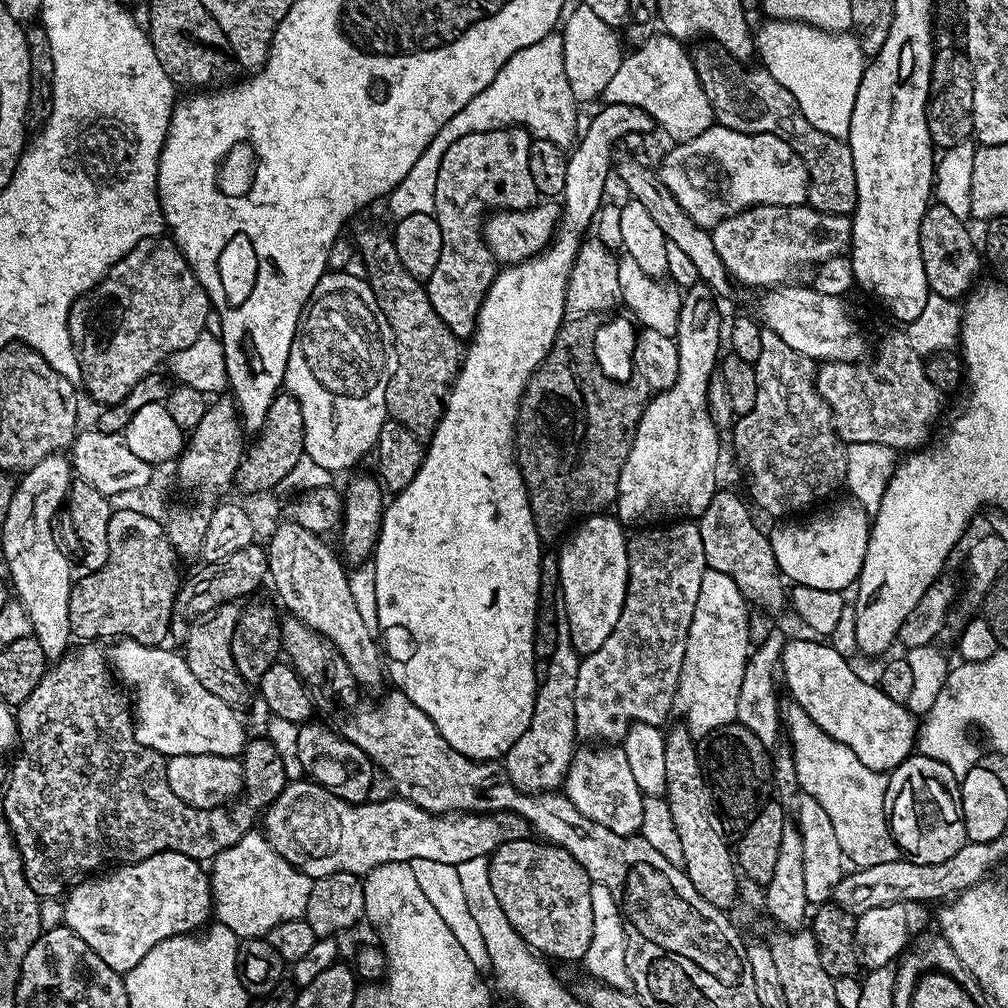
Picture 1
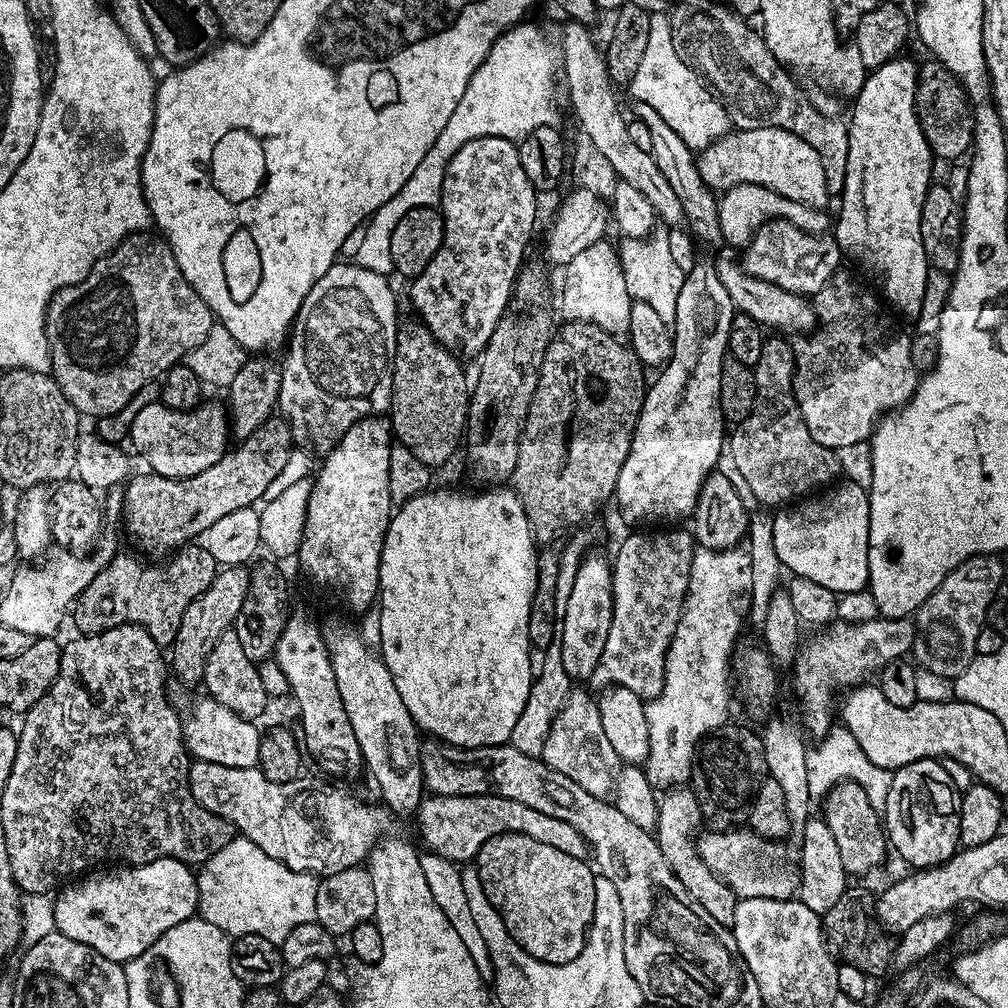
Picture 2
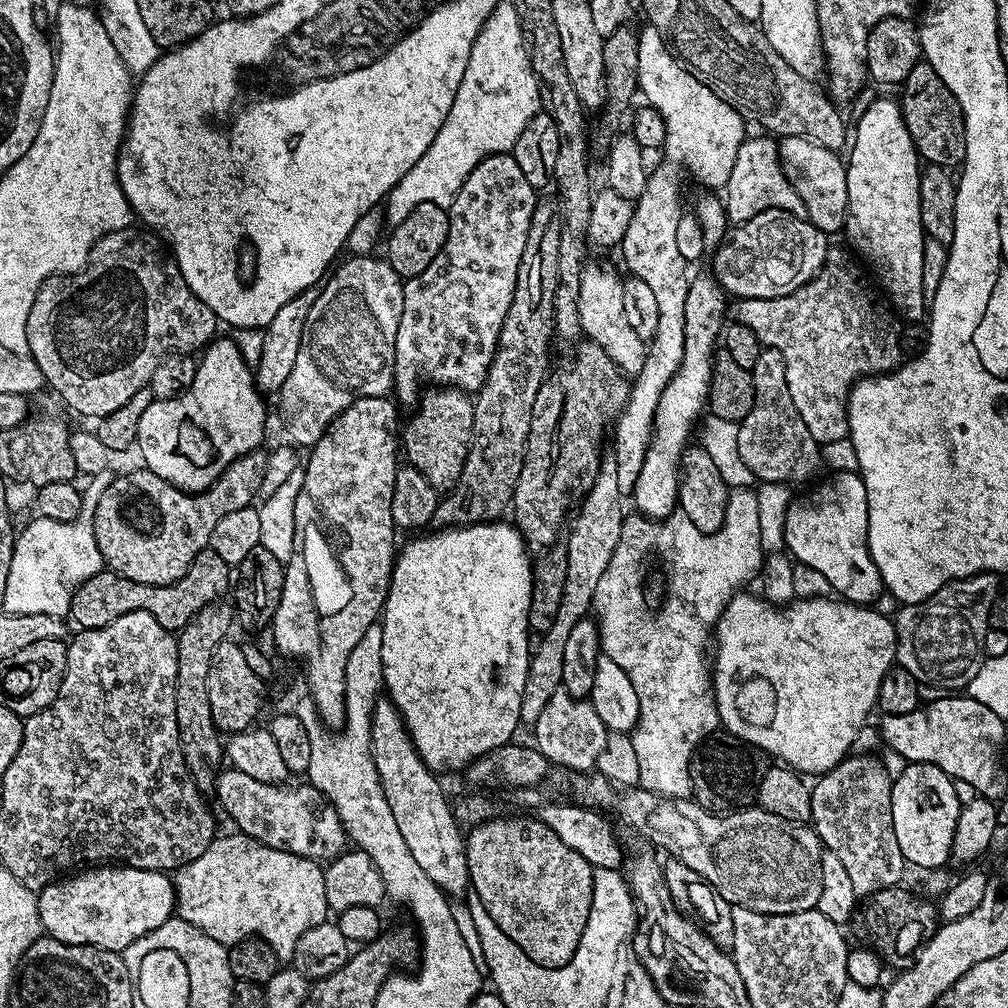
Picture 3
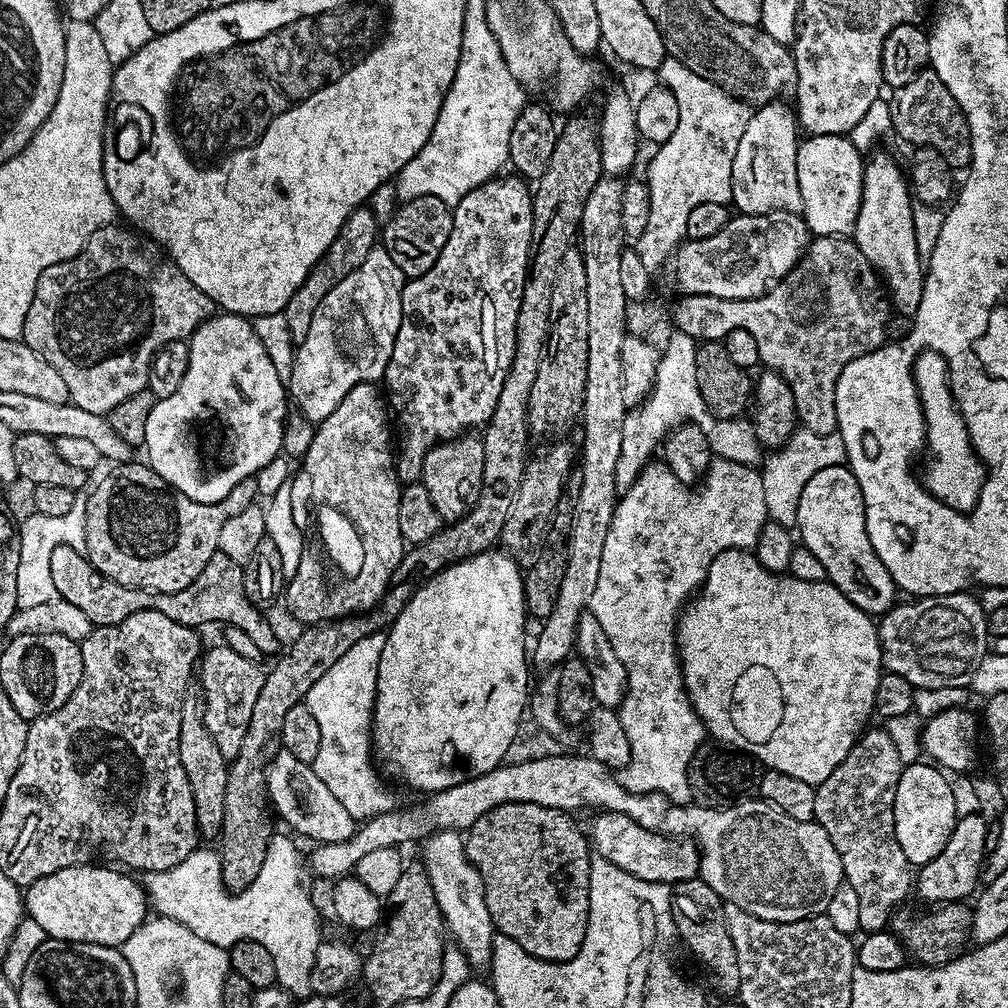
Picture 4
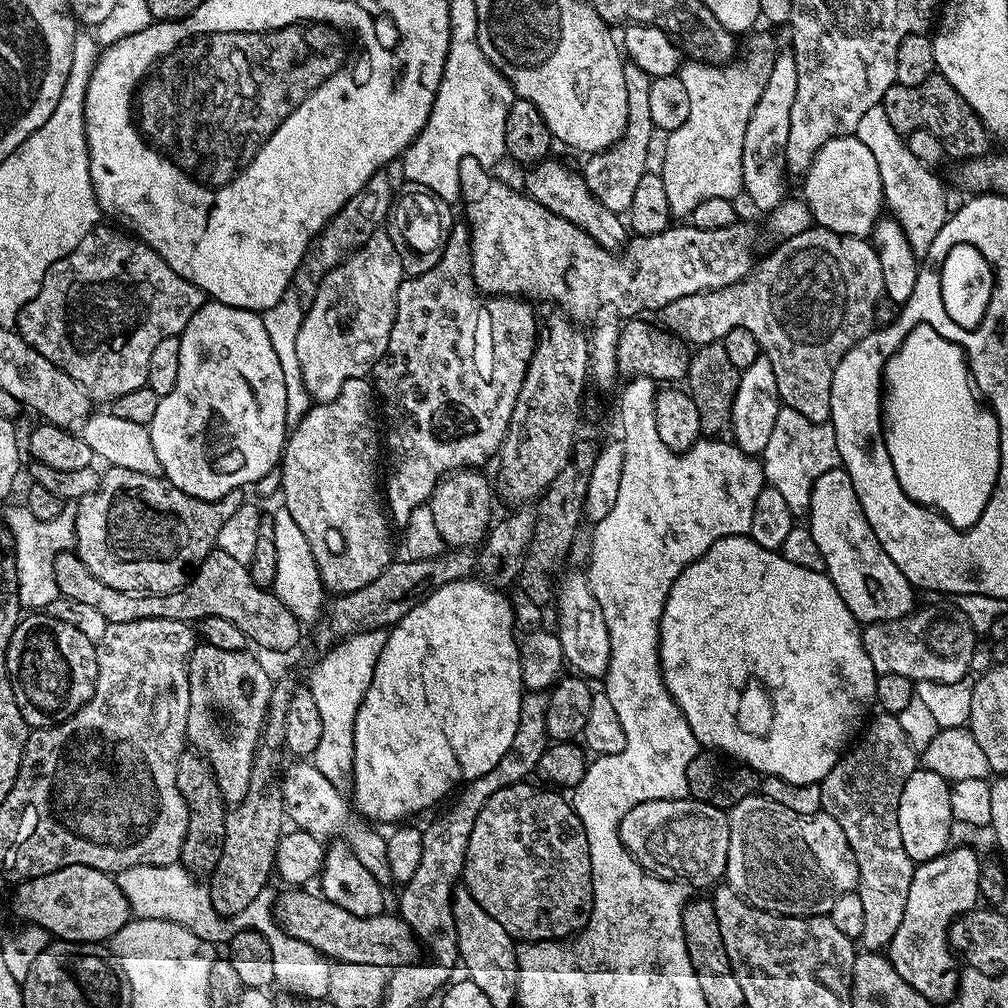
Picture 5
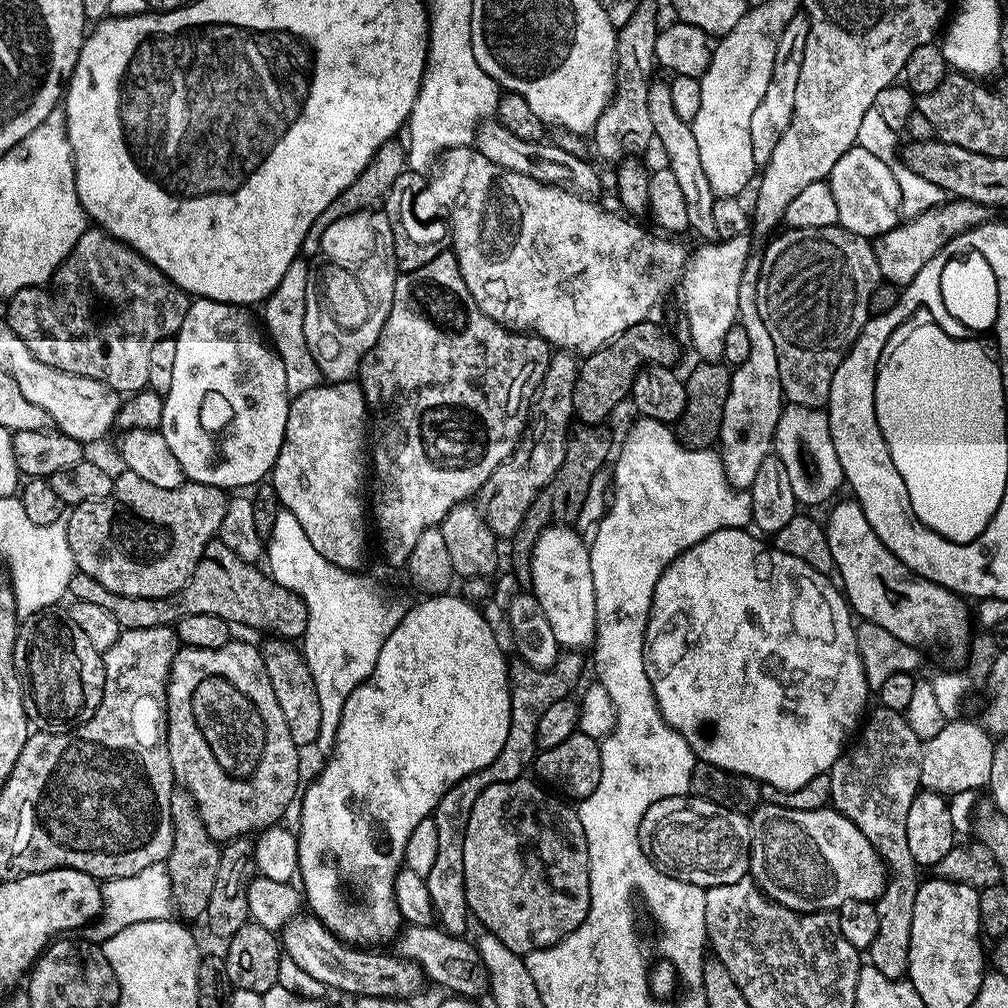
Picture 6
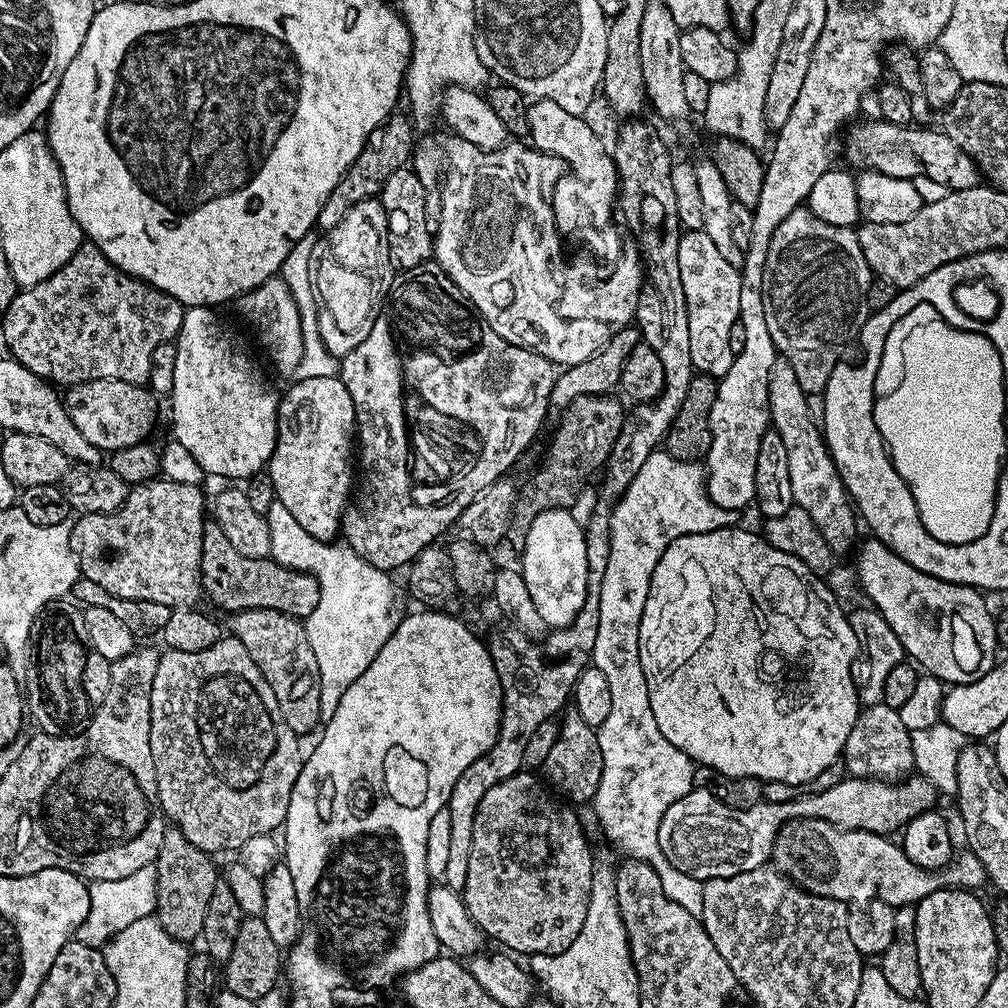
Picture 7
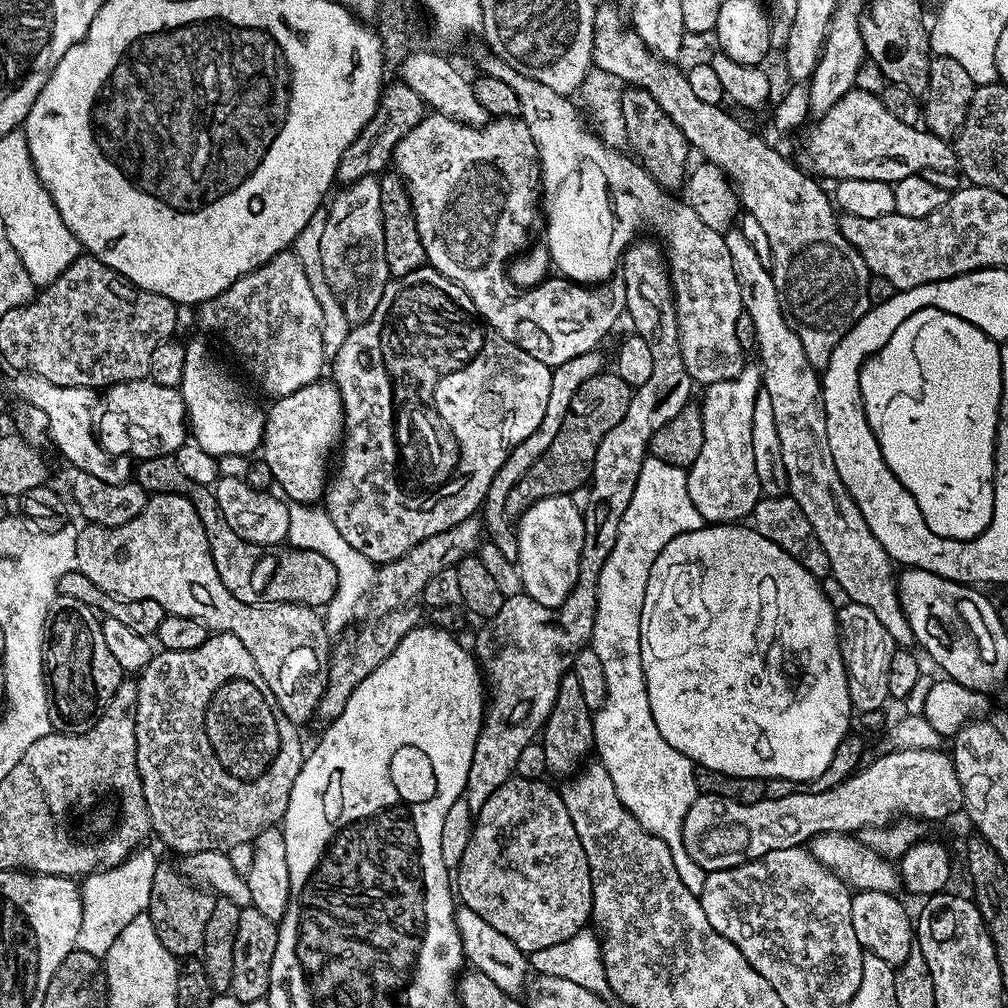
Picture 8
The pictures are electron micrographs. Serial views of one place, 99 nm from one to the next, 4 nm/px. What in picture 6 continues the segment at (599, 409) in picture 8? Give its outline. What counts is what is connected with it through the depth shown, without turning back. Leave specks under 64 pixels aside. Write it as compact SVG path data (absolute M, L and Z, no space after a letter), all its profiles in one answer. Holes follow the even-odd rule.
M587 422L573 427L568 437L566 458L562 458L562 466L550 478L550 482L534 498L530 510L526 510L526 518L522 518L522 526L510 538L512 544L512 572L520 586L531 585L532 551L542 534L551 524L571 525L578 518L578 510L582 510L582 502L586 502L586 493L590 490L590 482L594 482L594 474L605 467L608 460L608 436L603 427Z

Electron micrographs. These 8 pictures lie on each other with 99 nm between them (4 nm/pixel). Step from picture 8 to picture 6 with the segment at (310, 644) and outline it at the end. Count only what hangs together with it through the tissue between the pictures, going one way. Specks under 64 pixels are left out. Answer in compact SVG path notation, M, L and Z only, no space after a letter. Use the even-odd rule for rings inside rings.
M124 470L121 476L117 475L112 481L112 493L105 500L87 500L75 505L67 513L66 523L68 525L68 541L70 550L74 554L74 562L77 569L84 572L94 582L102 582L106 590L110 590L119 596L141 596L142 598L159 598L168 596L172 592L177 592L182 585L194 574L194 570L200 566L200 559L208 543L219 533L222 517L226 514L226 506L230 499L229 493L222 488L206 486L205 484L193 484L185 482L179 484L174 490L162 490L162 486L153 486L151 482L146 482L146 478L138 478L138 474ZM283 638L265 640L268 641L262 644L264 665L270 678L270 686L274 686L274 698L278 698L278 706L286 718L286 726L290 726L290 738L294 738L297 748L307 749L307 744L315 745L322 730L322 705L318 702L318 690L314 687L310 666L304 660L303 651L295 643Z

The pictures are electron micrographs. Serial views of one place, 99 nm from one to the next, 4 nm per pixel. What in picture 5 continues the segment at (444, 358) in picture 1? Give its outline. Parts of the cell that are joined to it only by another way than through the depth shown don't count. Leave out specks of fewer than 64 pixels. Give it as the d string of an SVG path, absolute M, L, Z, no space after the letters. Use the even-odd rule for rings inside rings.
M476 468L456 469L437 482L436 489L432 491L432 499L426 505L430 514L434 514L434 523L438 525L438 531L449 549L475 549L488 535L489 527L493 523L494 488L493 485L492 488L488 485L487 478L480 472L483 471Z

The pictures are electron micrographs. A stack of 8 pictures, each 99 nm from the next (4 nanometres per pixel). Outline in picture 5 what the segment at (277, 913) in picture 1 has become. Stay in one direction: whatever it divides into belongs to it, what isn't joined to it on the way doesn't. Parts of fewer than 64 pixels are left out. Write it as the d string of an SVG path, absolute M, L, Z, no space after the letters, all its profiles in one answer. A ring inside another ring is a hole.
M179 862L162 866L130 866L115 873L114 879L118 890L122 890L128 903L128 911L133 917L142 920L169 920L181 924L186 930L213 946L219 946L220 943L223 945L232 939L233 934L246 928L262 933L270 942L270 954L274 954L275 987L285 988L290 995L305 996L308 1000L327 999L331 968L329 961L321 956L314 946L296 940L284 932L274 915L274 896L271 896L271 891L260 892L258 898L250 902L250 906L246 906L246 910L228 919L214 910L207 883L199 884L196 881L199 879Z

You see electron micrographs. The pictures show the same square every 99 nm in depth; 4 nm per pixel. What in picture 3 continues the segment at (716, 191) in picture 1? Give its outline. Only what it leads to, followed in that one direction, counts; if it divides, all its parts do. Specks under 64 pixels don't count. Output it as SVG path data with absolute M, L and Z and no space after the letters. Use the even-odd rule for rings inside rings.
M785 136L779 141L778 147L782 170L790 186L798 190L798 198L802 198L802 206L806 206L808 221L823 232L839 233L848 213L845 161L826 146L815 144L807 136Z

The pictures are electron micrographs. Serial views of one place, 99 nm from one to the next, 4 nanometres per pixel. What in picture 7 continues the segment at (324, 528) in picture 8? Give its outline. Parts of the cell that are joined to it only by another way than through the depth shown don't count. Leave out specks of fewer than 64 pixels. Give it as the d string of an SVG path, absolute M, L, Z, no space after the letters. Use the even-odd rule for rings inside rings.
M279 502L270 506L267 518L272 543L271 559L277 560L283 568L309 572L320 583L318 606L314 606L303 626L318 662L322 702L320 718L327 722L334 710L338 710L342 694L346 694L352 683L366 674L366 666L374 662L382 646L386 646L386 638L394 634L404 619L404 600L389 573L370 566L370 562L343 543L319 540L306 534L306 530L294 522L294 514L286 512Z

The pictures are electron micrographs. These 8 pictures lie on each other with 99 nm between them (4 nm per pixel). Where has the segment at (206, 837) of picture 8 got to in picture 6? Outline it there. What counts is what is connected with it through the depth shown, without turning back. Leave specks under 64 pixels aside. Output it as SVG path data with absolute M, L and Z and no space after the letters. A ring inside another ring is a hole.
M239 638L229 640L226 646L218 646L218 650L181 647L168 675L166 715L172 775L194 798L210 836L217 842L227 842L251 837L272 825L279 825L284 820L282 819L284 811L291 806L292 799L294 804L302 788L302 783L300 784L302 752L297 748L294 738L290 738L290 726L286 726L286 718L279 708L276 716L272 716L270 721L268 760L264 760L260 774L256 776L253 784L232 784L232 780L224 780L220 768L216 768L216 760L212 760L208 748L204 748L202 730L198 728L192 709L192 695L200 682L200 676L208 676L208 672L266 674L264 653L257 645L255 648L254 645L247 644Z

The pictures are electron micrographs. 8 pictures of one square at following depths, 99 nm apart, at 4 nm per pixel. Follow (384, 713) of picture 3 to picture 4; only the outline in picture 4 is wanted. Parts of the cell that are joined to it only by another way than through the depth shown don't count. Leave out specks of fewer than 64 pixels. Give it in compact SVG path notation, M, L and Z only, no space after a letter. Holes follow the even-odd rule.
M437 830L423 841L422 866L434 886L434 898L444 915L447 933L454 939L455 947L467 958L473 969L487 969L492 962L492 940L497 936L490 910L486 910L486 894L482 878L470 862L466 840L459 831Z

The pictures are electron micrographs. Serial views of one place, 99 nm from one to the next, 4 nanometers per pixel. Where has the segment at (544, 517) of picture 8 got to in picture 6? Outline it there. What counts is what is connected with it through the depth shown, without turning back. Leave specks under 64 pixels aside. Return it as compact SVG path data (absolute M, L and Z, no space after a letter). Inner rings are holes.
M551 524L538 538L532 551L530 591L540 604L546 622L554 630L561 649L591 649L596 643L596 599L594 578L590 570L589 545L575 527Z

